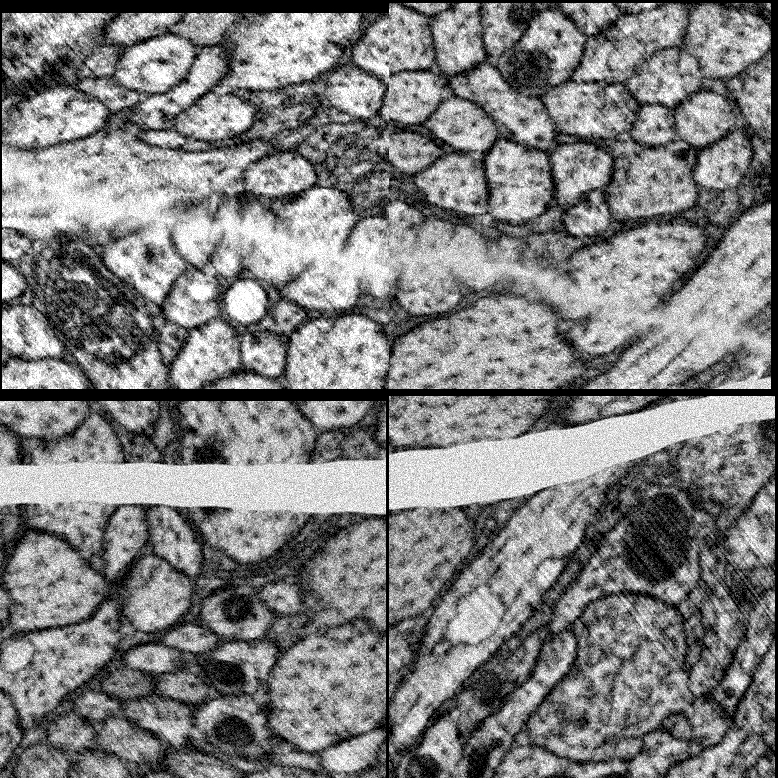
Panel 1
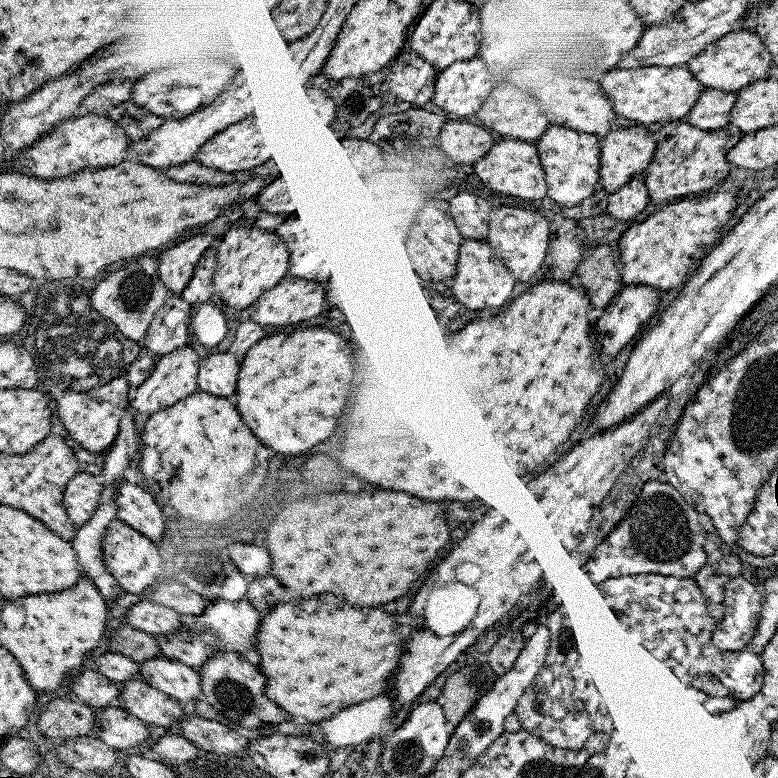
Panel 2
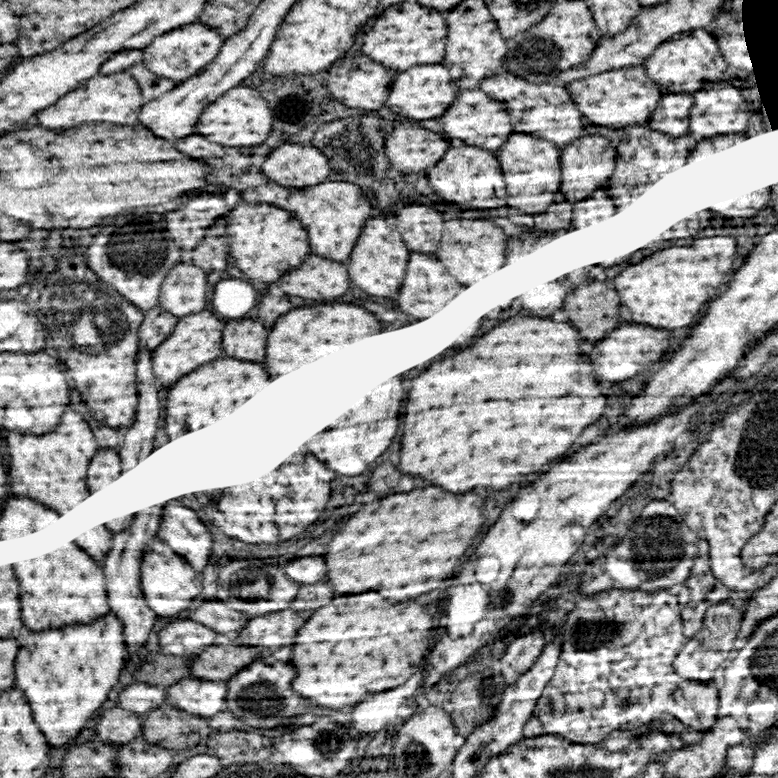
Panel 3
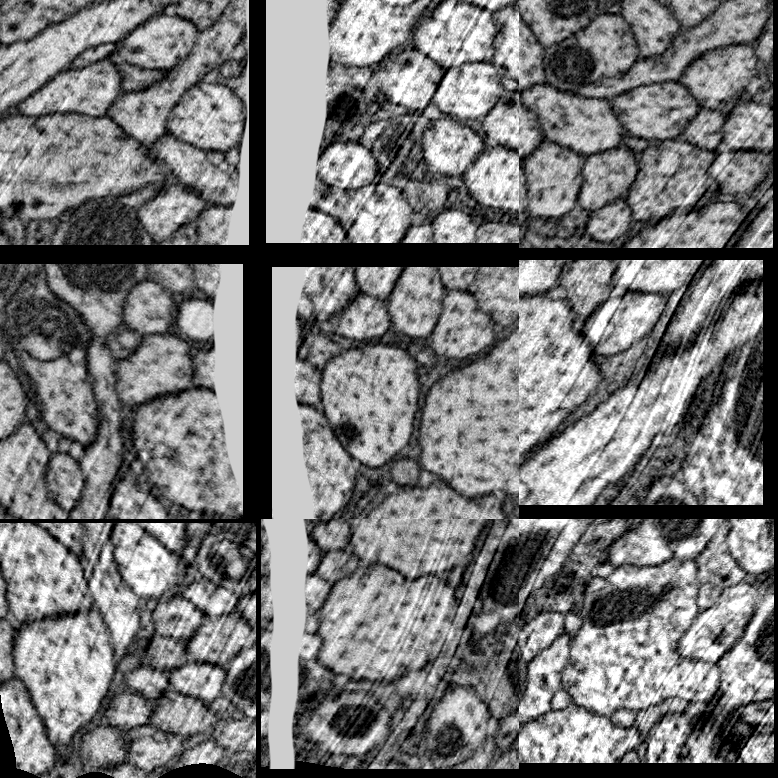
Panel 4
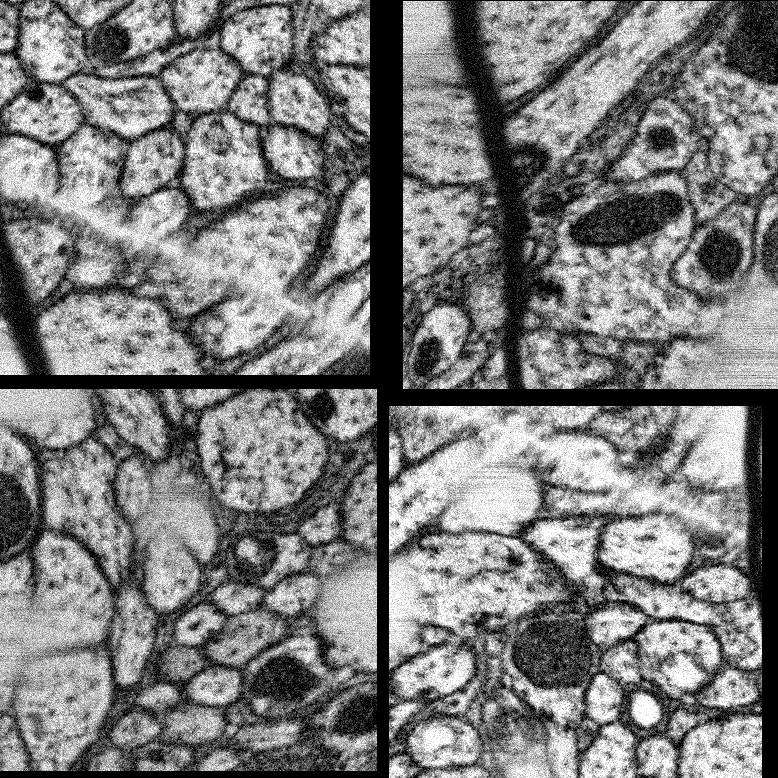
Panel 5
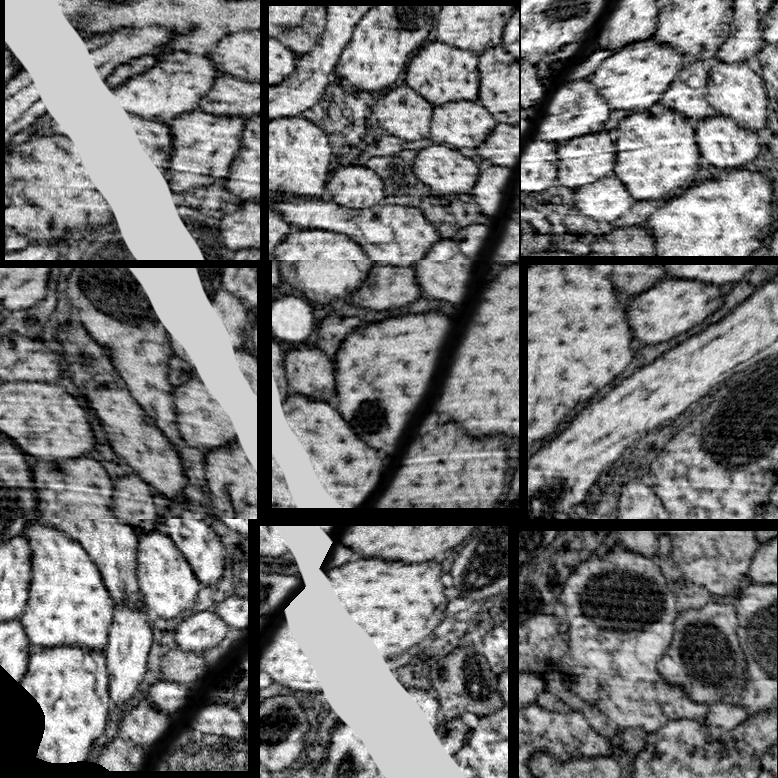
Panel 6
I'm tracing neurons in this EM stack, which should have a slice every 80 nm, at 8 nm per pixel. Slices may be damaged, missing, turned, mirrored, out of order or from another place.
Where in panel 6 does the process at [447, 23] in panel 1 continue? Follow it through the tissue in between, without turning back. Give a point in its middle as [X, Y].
[514, 94]

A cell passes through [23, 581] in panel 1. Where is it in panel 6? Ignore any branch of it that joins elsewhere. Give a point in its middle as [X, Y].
[68, 602]

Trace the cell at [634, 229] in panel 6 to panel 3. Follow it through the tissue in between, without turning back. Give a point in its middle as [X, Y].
[595, 309]

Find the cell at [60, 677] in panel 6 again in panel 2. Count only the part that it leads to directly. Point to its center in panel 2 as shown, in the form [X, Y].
[46, 632]

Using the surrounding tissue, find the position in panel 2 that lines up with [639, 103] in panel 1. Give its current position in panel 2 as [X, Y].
[698, 87]

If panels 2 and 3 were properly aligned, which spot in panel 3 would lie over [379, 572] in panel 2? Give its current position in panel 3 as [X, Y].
[411, 569]

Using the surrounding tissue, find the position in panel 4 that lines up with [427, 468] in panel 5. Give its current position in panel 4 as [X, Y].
[27, 48]

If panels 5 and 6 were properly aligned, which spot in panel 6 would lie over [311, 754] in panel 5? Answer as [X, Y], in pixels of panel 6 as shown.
[231, 745]

